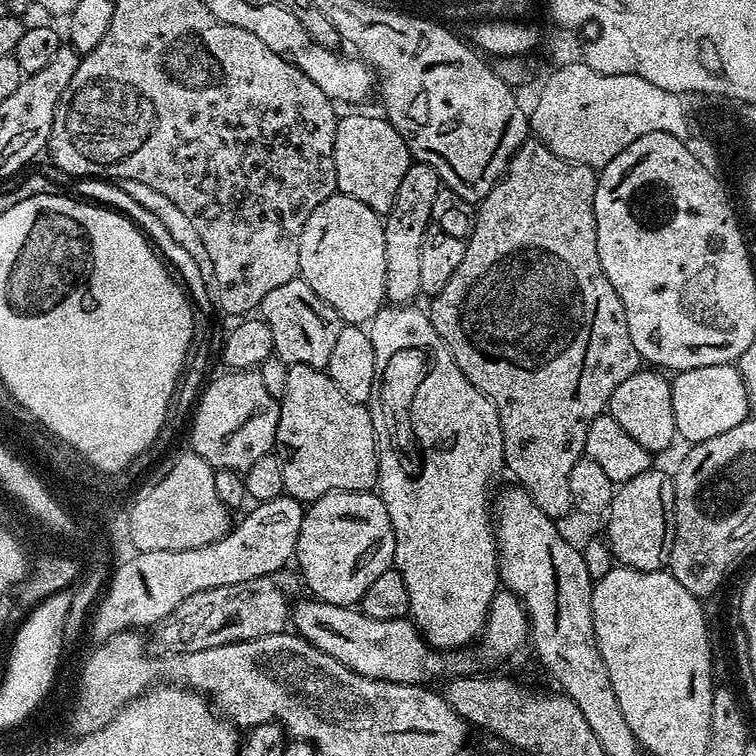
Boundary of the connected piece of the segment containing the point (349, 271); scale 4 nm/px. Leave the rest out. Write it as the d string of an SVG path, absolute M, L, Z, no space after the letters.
M339 194L326 198L326 202L318 205L314 214L310 214L310 218L306 218L306 226L302 226L302 238L298 242L298 266L300 267L299 279L304 280L306 286L310 286L310 290L314 290L314 294L318 294L318 298L322 298L322 302L330 302L330 306L334 306L334 310L338 310L344 324L367 325L368 321L374 318L374 314L378 314L378 310L385 307L386 304L386 238L381 213L370 210L370 206L358 202L358 198Z

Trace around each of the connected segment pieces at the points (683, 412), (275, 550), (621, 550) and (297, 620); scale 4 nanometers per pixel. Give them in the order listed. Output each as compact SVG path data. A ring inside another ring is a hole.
M735 363L676 372L670 383L676 434L681 441L688 440L689 445L706 442L706 438L718 438L718 434L726 434L726 430L734 430L734 426L749 419L748 387Z
M282 495L278 498L274 498L270 502L259 502L255 505L256 508L249 516L239 517L238 523L229 531L228 535L223 536L218 542L210 542L206 546L201 548L195 548L194 550L154 550L153 552L136 552L132 554L125 564L115 565L114 571L111 573L110 579L107 581L107 585L100 596L98 603L95 605L94 611L90 616L90 634L92 630L93 641L99 642L101 640L108 640L114 634L119 632L126 632L129 630L148 630L151 629L153 624L157 624L159 620L170 615L182 602L186 602L186 598L190 598L190 594L198 594L202 590L214 590L218 586L230 586L234 582L250 582L254 578L259 576L265 576L271 572L281 571L285 567L284 564L293 559L296 554L296 547L298 546L298 530L302 530L302 518L304 517L305 505L301 501L295 500L293 496Z
M651 468L629 482L619 485L613 493L611 506L606 513L607 520L606 538L611 546L613 559L617 563L643 572L661 571L668 563L669 554L672 553L676 533L676 482L673 475L658 468Z
M315 598L307 599L301 599L293 607L290 624L295 635L310 641L318 650L330 654L330 658L342 662L342 666L366 678L424 686L432 682L428 680L436 680L439 676L468 674L473 671L470 657L460 656L464 654L445 655L441 649L432 647L420 635L420 629L411 619L370 618L356 606L347 608L327 604Z

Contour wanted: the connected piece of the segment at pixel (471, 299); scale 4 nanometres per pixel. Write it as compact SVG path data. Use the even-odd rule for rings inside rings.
M535 138L525 140L519 152L514 153L507 170L500 180L486 194L484 200L479 201L476 208L476 229L472 237L464 245L462 262L458 270L454 270L450 282L442 286L437 296L431 297L432 308L427 309L428 317L432 319L434 330L446 342L454 362L470 378L470 382L482 394L490 398L492 405L498 410L498 418L502 426L502 442L504 443L504 468L512 471L517 485L546 514L557 522L563 521L563 516L573 515L572 499L570 498L570 470L584 456L586 446L586 430L590 430L590 422L594 418L605 415L608 399L630 378L630 374L641 371L642 361L638 350L634 350L634 342L630 342L630 326L626 326L626 310L614 290L610 286L610 278L602 270L602 262L598 258L598 234L596 233L596 219L594 218L594 190L596 189L597 173L584 164L571 164L569 160L558 158L546 145Z

